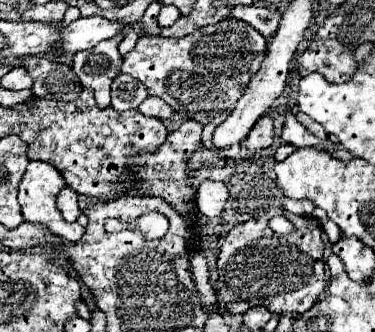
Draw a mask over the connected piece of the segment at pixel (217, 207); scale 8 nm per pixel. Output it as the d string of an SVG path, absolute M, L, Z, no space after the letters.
M205 180L197 188L197 210L207 218L217 218L221 216L227 198L229 198L229 190L223 182Z

